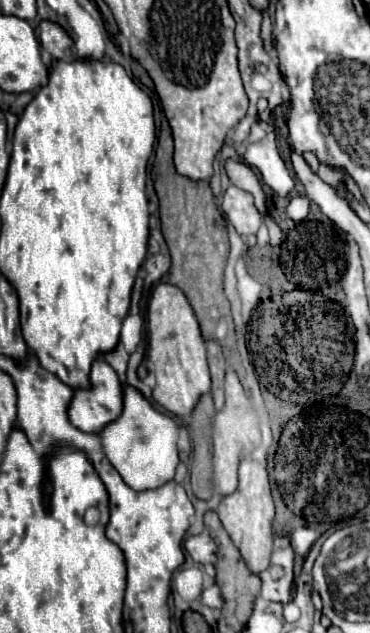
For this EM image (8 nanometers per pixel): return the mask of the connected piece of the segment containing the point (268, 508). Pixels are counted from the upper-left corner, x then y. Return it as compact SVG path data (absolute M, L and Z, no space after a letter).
M243 459L239 465L239 487L235 493L223 497L223 501L217 507L217 515L229 533L231 541L239 549L241 557L245 559L247 567L253 573L261 573L267 569L271 551L273 551L273 517L275 517L275 505L271 497L271 485L267 477L267 469L263 463L253 461L253 459Z

